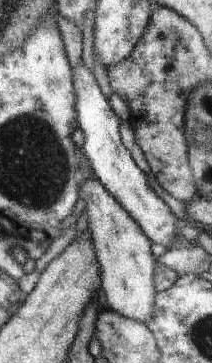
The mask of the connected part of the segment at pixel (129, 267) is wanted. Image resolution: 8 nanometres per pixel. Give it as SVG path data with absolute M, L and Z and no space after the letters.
M84 156L79 166L82 181L78 198L85 202L84 211L88 216L86 235L92 239L100 266L101 300L111 311L145 325L147 320L151 320L155 308L154 276L157 262L150 251L152 243L118 200L107 192L98 179L93 179L89 165L88 158Z

